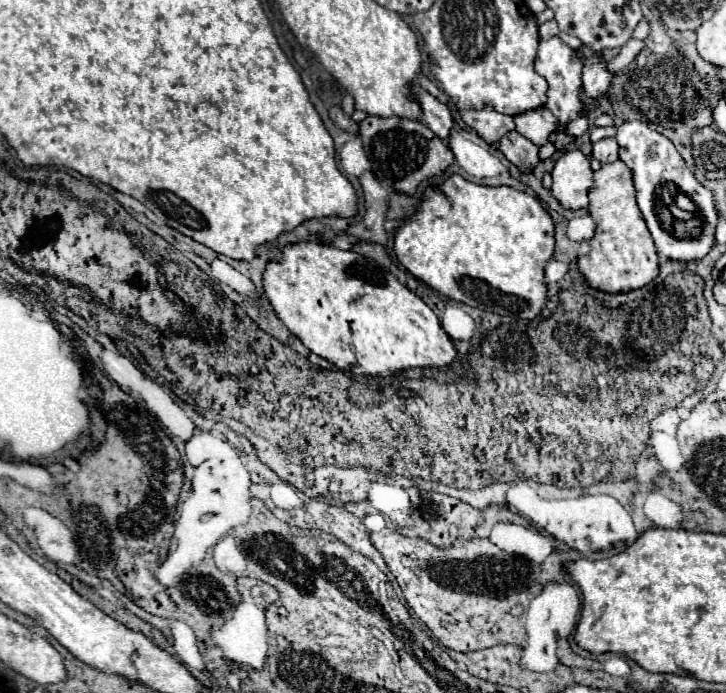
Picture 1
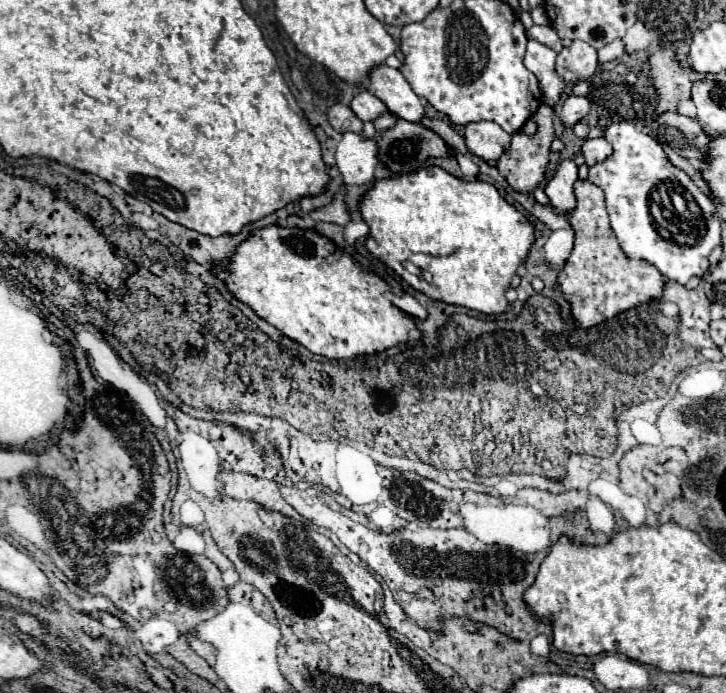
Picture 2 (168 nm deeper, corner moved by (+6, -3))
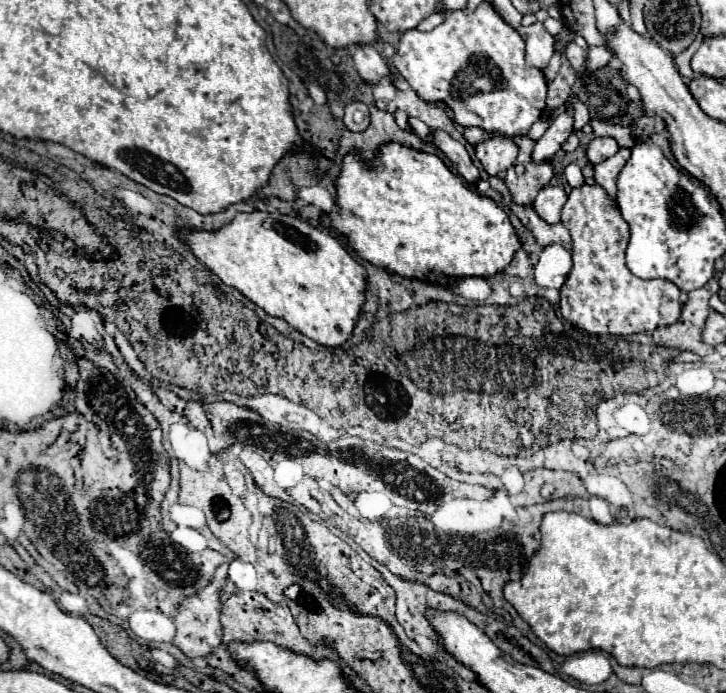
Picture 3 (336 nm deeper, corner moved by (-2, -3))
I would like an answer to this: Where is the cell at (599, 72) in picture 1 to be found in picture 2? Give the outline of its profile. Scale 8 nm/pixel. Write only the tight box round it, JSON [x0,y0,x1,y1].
[558,96,590,126]

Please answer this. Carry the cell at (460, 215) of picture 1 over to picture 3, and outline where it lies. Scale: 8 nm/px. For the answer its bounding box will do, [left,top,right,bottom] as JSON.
[324,144,522,280]

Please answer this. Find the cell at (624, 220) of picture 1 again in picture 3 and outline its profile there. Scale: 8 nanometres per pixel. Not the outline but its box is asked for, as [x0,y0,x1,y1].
[560,184,682,336]

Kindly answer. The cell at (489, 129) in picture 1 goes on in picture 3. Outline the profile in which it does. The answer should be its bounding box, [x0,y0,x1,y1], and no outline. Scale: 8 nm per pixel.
[476,132,518,176]

